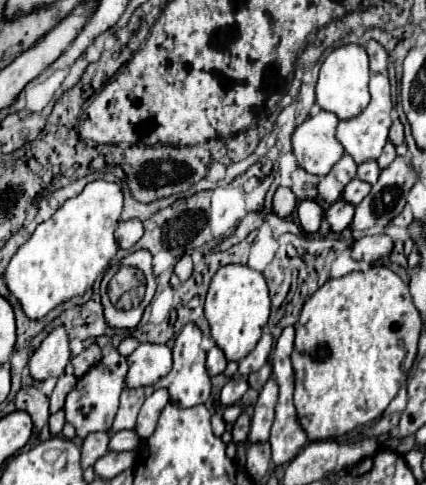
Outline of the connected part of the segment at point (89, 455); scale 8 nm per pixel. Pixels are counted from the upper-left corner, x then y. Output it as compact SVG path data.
M98 431L98 433L90 433L84 441L82 441L82 469L94 465L102 455L106 455L108 451L108 439L110 439L110 433L104 433L104 431Z

